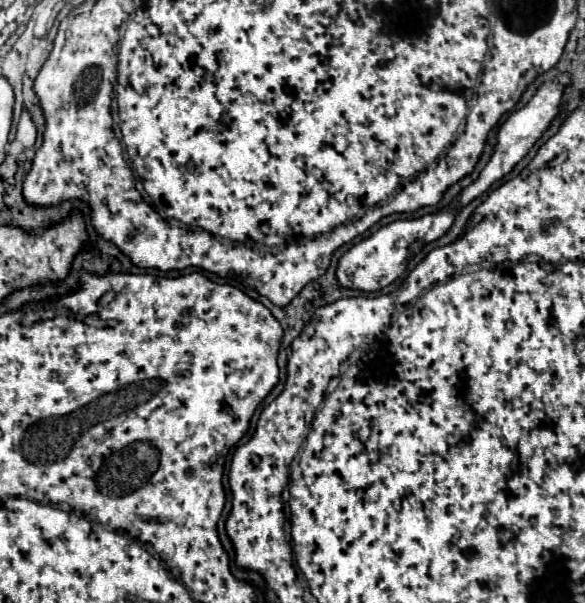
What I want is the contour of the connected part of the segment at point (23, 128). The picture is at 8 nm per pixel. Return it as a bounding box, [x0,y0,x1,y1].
[17,109,37,149]

